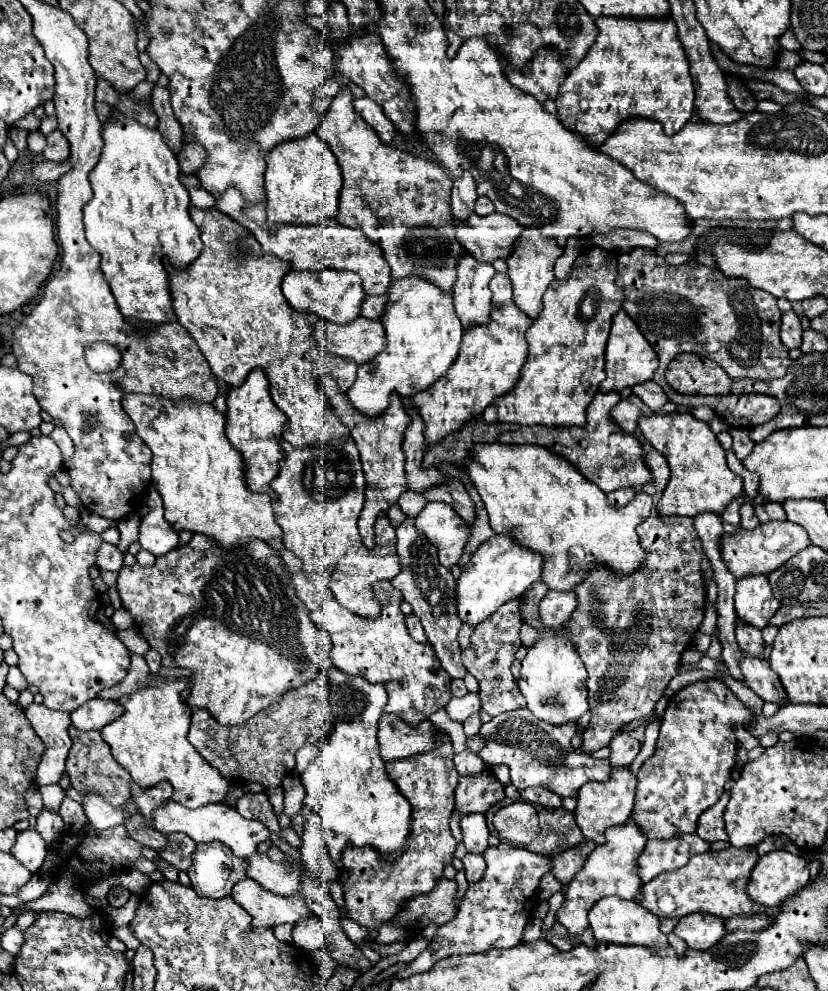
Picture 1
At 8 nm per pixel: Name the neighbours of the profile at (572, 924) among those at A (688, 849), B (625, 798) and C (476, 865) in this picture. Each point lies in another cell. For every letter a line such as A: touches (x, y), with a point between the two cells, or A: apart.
A: touches (637, 862)
B: touches (610, 827)
C: apart

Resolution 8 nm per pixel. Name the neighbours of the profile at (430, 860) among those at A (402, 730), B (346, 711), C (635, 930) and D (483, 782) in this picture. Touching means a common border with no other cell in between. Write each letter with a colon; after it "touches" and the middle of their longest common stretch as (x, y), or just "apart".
A: touches (412, 755)
B: touches (409, 822)
C: apart
D: touches (455, 790)

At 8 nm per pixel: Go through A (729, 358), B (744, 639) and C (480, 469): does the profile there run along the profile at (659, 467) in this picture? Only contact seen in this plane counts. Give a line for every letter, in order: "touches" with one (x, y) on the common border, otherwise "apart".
A: apart
B: apart
C: touches (646, 493)

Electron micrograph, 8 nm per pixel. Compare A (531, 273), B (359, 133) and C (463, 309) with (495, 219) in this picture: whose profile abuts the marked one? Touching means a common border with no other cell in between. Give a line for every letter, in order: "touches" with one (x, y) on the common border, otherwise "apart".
A: touches (514, 243)
B: touches (455, 236)
C: touches (477, 259)

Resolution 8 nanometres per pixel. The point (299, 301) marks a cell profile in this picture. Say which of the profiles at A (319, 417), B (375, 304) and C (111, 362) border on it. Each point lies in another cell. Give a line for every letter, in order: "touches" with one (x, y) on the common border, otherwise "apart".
A: touches (289, 302)
B: touches (361, 304)
C: apart

